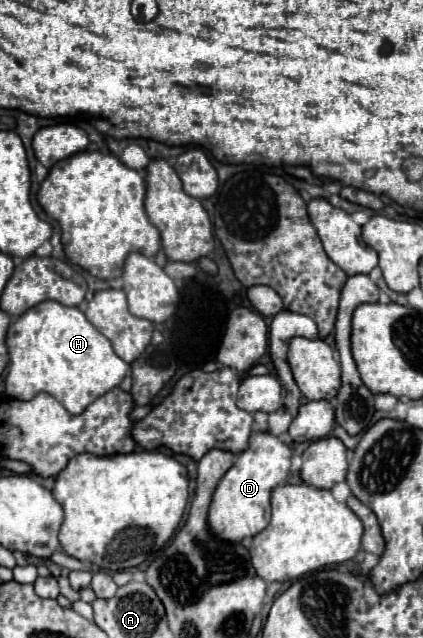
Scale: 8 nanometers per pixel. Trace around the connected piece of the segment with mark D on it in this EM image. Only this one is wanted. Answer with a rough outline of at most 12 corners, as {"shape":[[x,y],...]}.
{"shape":[[252,433],[220,479],[210,533],[228,543],[268,525],[290,445]]}

